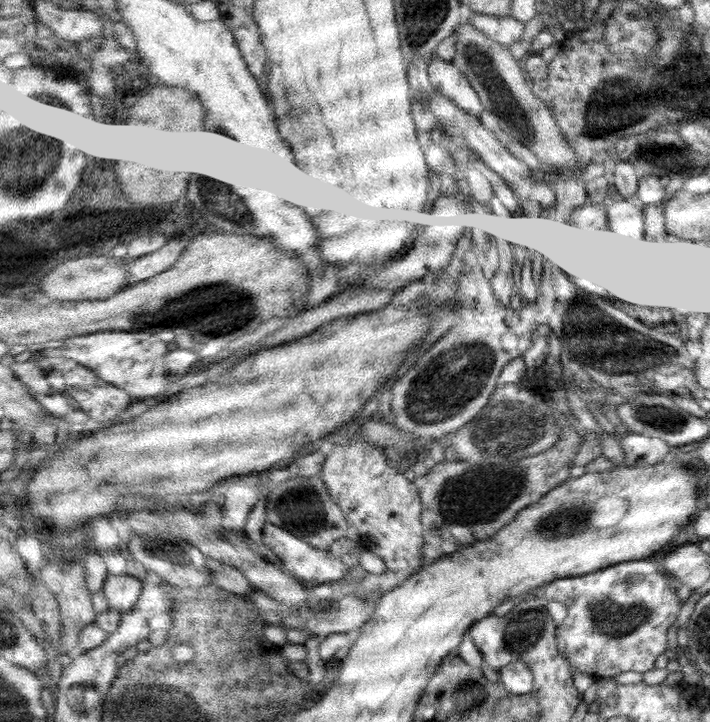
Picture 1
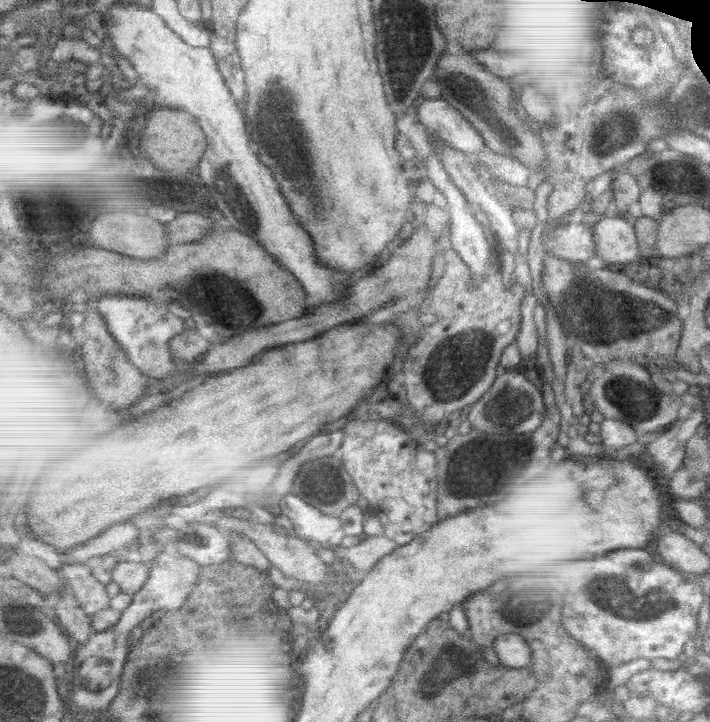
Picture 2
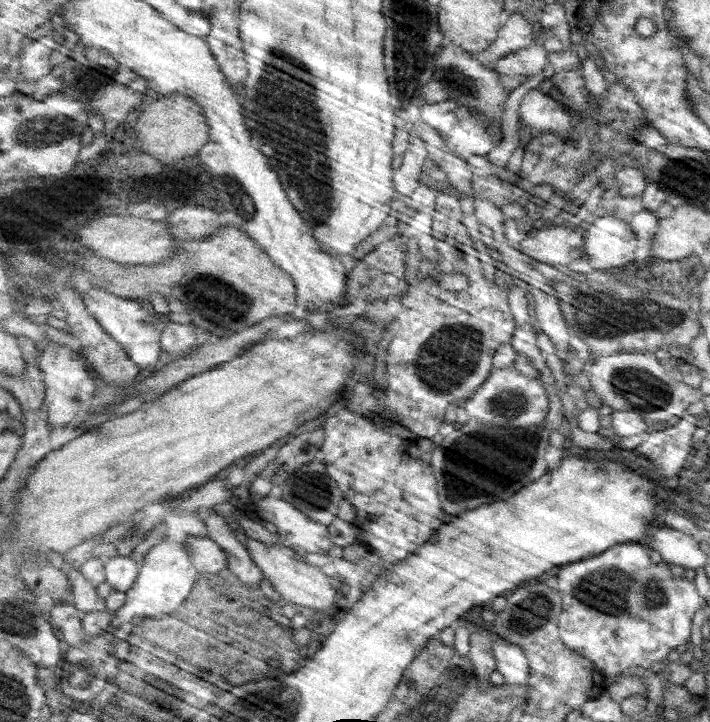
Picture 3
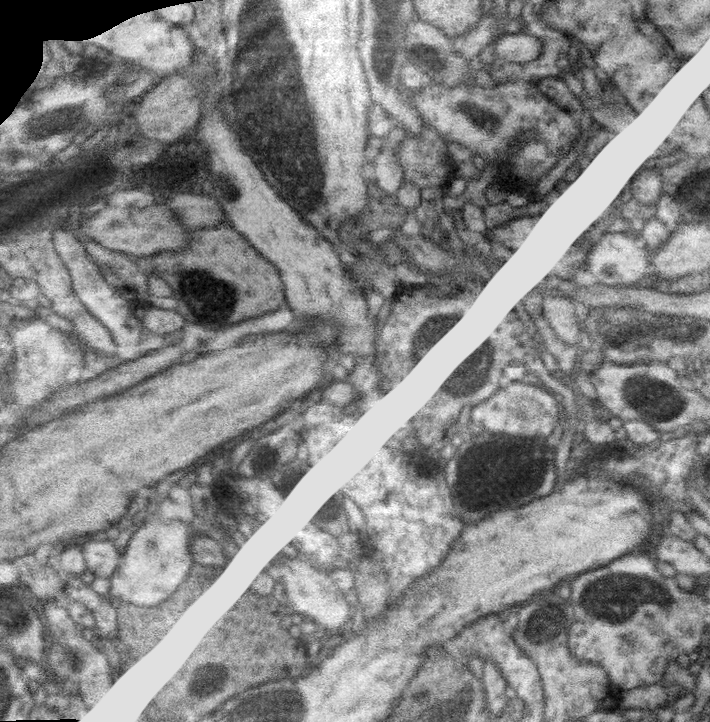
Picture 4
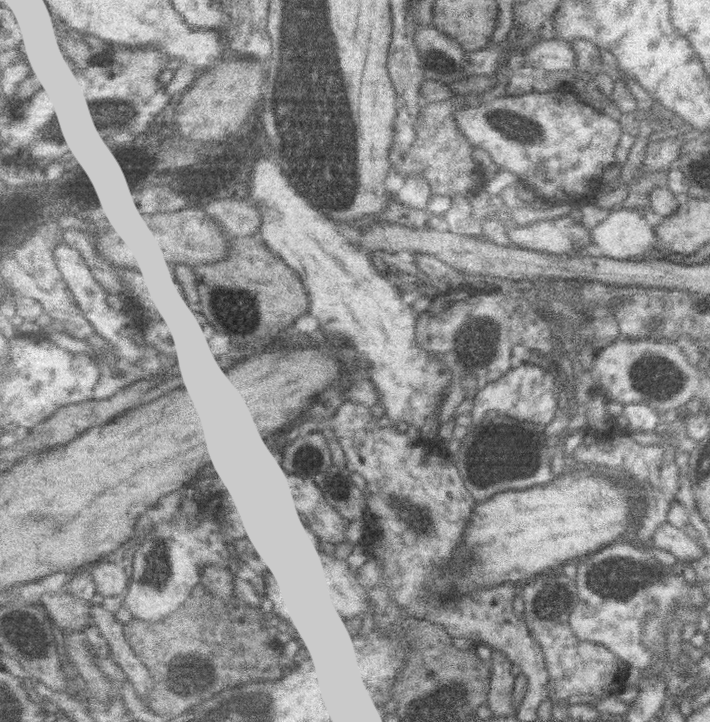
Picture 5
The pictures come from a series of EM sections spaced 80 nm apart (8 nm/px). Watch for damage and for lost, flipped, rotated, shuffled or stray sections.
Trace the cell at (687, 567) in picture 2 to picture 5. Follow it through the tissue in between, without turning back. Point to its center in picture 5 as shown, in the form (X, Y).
(677, 541)

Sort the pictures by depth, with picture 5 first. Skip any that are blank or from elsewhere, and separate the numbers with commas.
5, 4, 3, 2, 1

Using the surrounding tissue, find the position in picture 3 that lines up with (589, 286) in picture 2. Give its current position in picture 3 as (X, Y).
(590, 285)

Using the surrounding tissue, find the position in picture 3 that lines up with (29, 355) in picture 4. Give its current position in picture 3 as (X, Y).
(47, 371)

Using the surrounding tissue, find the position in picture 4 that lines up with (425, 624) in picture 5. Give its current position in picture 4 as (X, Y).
(417, 645)

